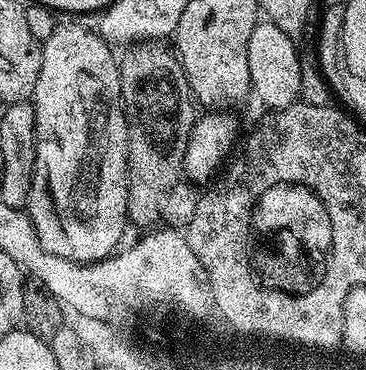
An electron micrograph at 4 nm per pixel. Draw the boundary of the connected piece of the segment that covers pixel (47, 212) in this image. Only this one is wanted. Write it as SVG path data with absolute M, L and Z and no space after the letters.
M59 23L52 38L42 44L40 78L36 78L32 97L36 118L36 158L30 187L33 213L29 218L40 238L40 246L44 246L48 254L77 260L79 264L105 260L111 255L123 243L122 230L128 222L128 171L123 167L128 128L126 110L122 107L118 60L115 49L93 27L90 28L82 24Z

